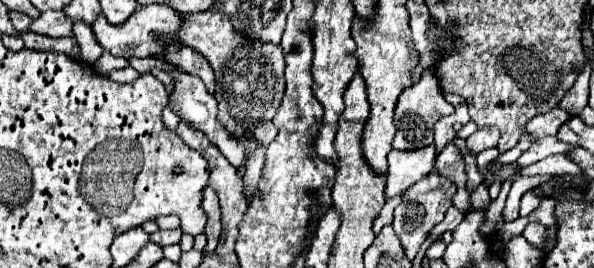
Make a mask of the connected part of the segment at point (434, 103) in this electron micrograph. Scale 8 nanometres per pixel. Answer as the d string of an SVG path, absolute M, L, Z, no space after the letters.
M424 74L418 84L412 84L410 88L402 90L402 94L398 96L396 112L394 112L396 136L394 136L392 148L394 150L416 150L416 148L422 148L422 146L430 146L434 142L434 124L442 116L448 116L452 112L454 112L454 106L450 106L444 100L434 76Z

